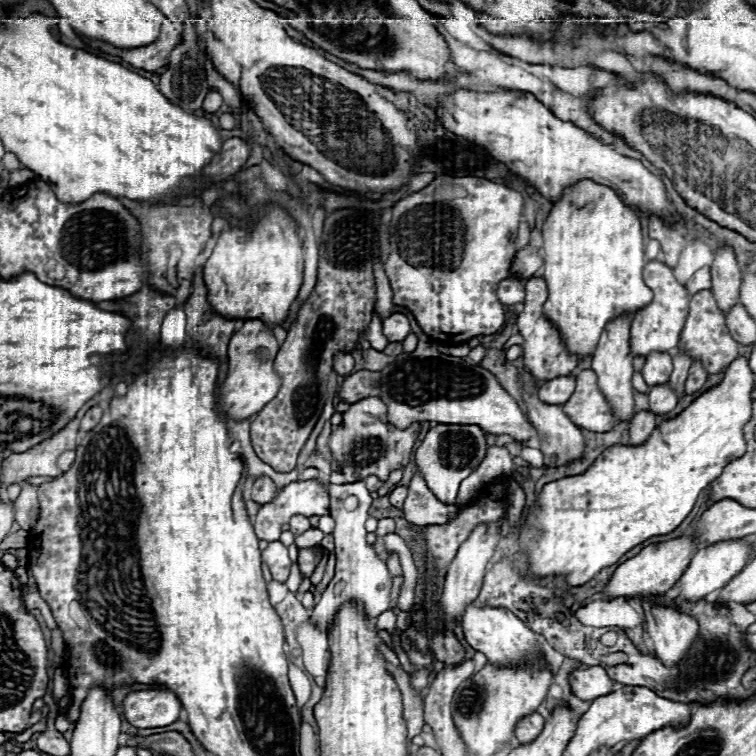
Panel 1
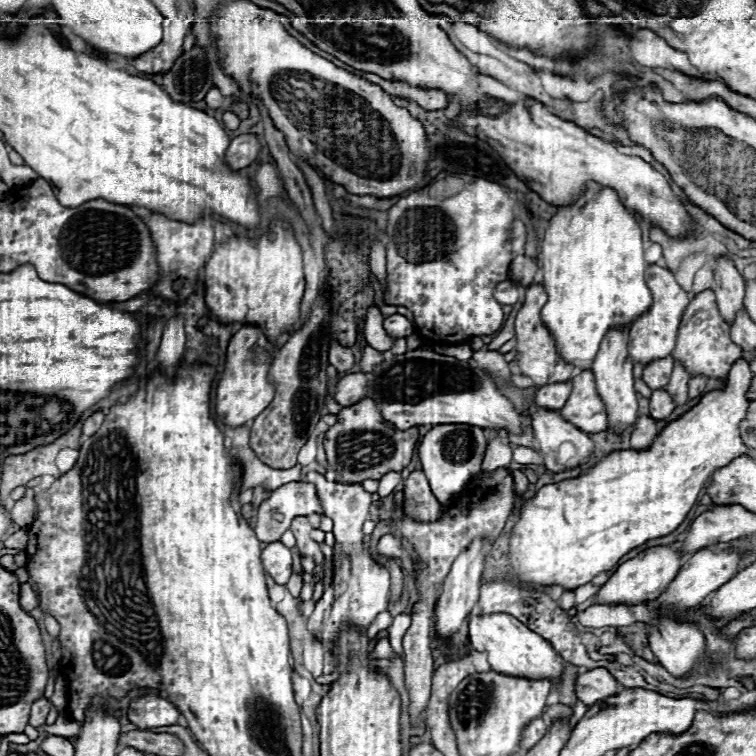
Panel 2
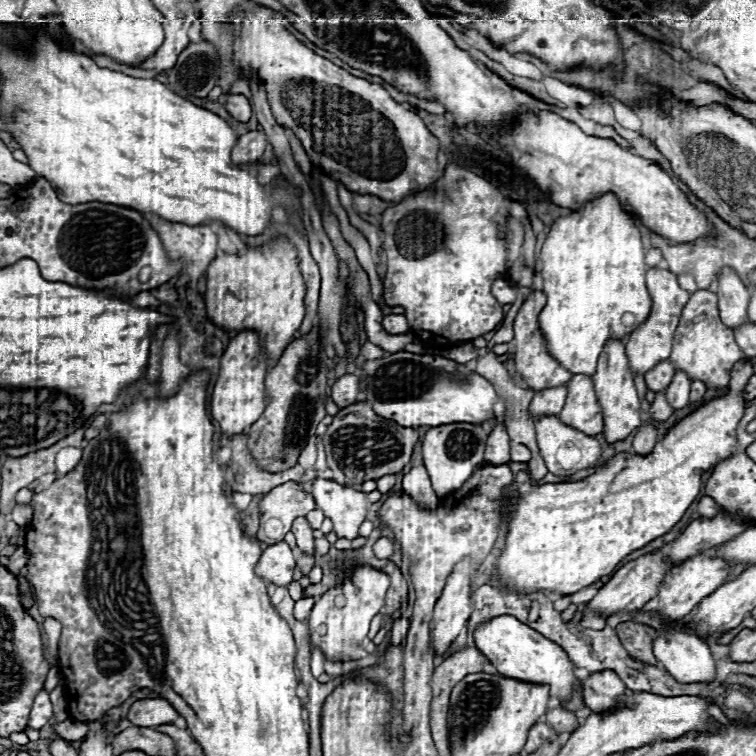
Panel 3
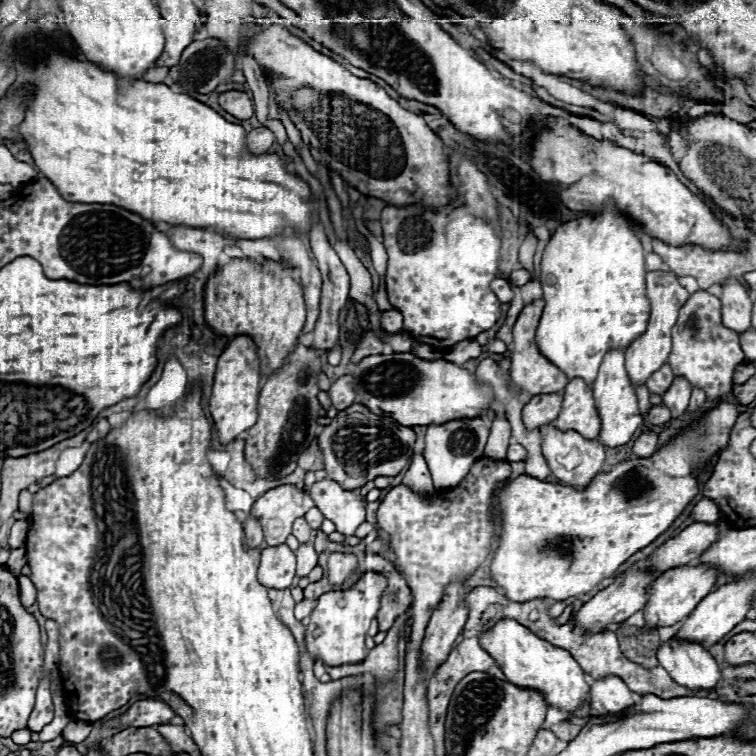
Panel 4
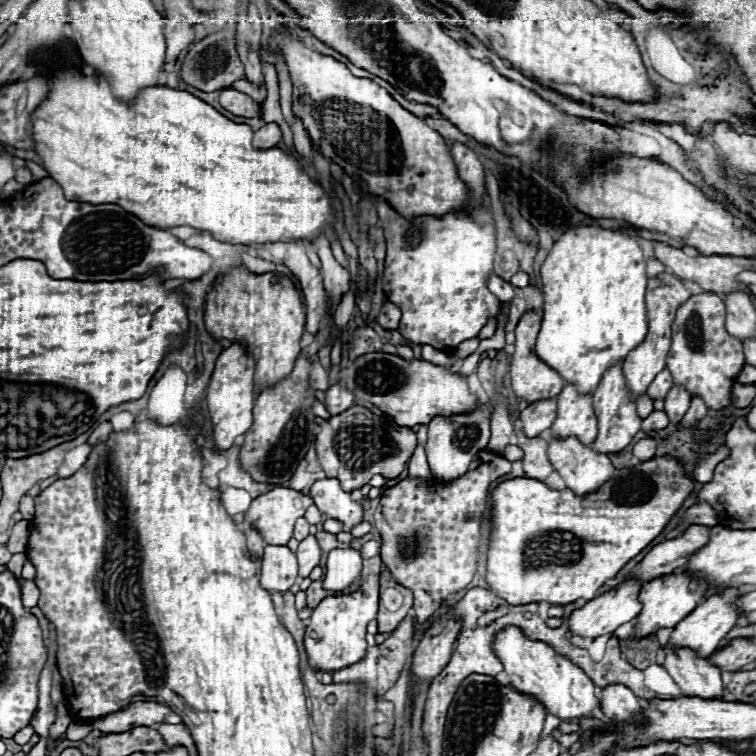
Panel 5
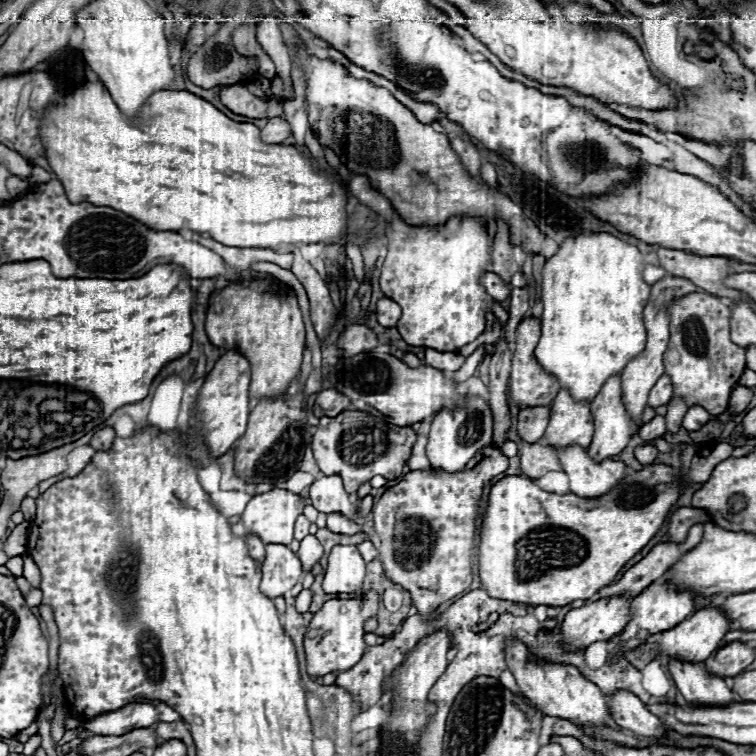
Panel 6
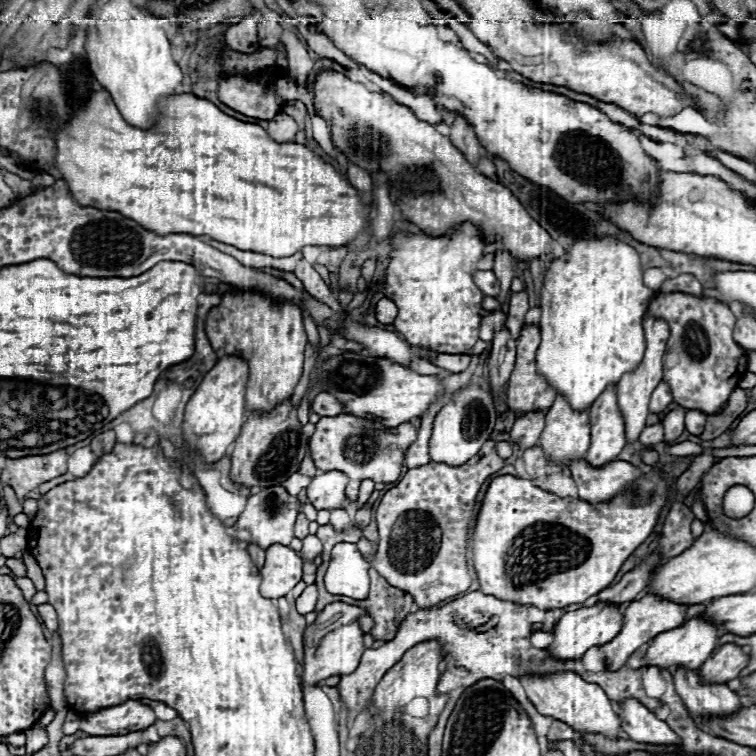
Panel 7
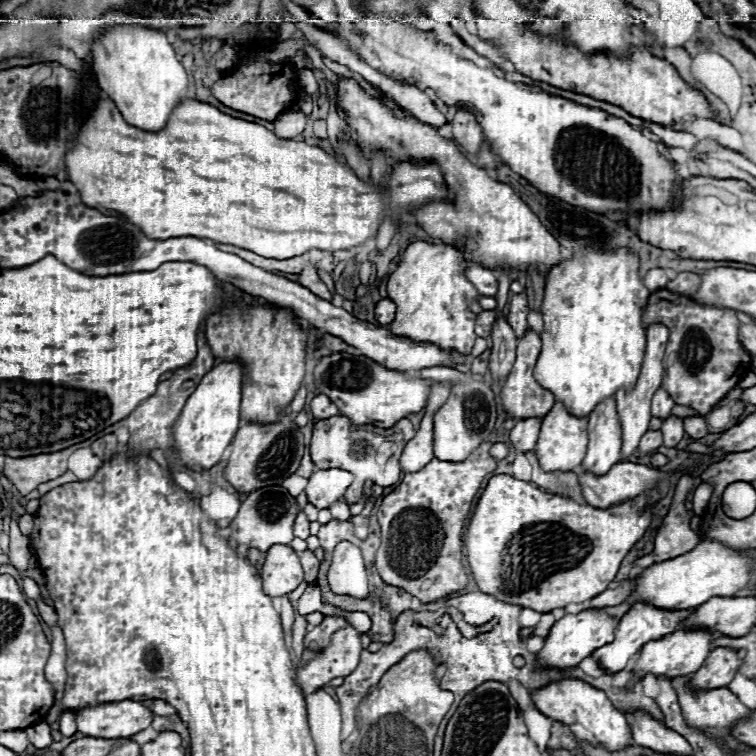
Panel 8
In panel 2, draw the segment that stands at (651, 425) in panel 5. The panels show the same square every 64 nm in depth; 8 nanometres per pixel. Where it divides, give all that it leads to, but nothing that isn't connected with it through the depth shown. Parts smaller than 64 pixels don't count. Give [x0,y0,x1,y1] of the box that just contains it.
[650,390,676,420]

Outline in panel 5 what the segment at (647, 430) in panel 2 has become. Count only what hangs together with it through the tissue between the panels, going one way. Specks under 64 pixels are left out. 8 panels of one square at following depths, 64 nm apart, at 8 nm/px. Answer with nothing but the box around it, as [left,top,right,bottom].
[634,438,656,462]

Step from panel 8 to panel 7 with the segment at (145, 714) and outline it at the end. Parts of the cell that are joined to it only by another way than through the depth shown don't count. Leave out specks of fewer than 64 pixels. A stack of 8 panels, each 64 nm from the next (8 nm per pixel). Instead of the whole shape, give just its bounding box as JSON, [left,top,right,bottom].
[80,700,156,736]

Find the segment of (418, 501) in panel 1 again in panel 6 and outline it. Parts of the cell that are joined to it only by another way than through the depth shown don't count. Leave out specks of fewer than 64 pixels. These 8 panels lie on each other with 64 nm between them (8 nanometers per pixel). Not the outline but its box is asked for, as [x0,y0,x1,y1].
[408,434,430,470]

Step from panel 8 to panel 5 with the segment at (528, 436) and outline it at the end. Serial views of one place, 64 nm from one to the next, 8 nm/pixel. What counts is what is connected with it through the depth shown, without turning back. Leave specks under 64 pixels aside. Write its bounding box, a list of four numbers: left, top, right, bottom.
[520,400,556,438]

